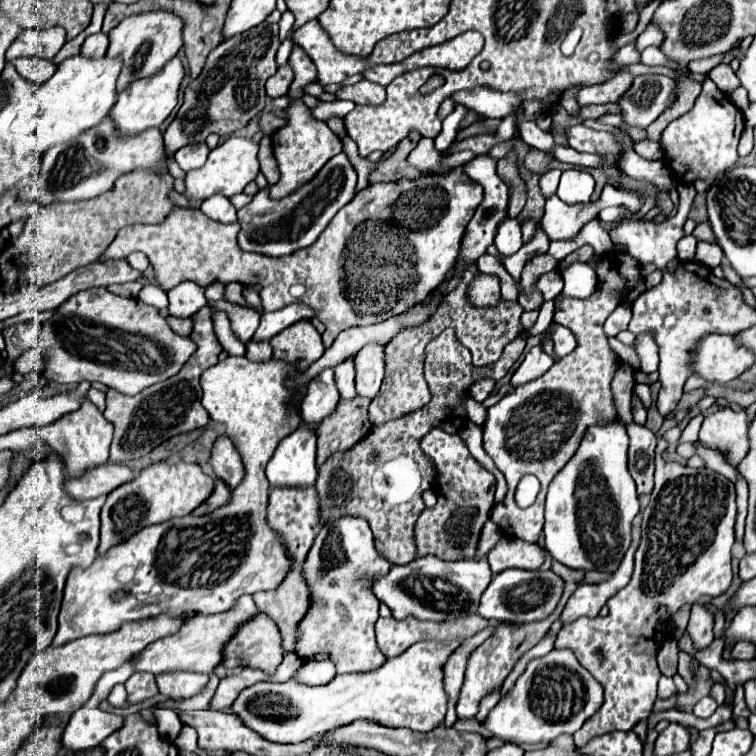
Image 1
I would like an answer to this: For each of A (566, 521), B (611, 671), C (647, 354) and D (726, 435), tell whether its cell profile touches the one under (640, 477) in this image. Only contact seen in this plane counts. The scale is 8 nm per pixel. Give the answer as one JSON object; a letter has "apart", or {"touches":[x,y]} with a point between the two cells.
{"A":{"touches":[627,462]},"B":{"touches":[653,475]},"C":"apart","D":"apart"}

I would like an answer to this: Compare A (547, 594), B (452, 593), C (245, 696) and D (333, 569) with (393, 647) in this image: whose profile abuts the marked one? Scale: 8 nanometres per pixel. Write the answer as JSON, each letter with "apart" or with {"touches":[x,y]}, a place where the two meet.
{"A":{"touches":[483,617]},"B":{"touches":[432,620]},"C":{"touches":[424,640]},"D":{"touches":[376,639]}}

